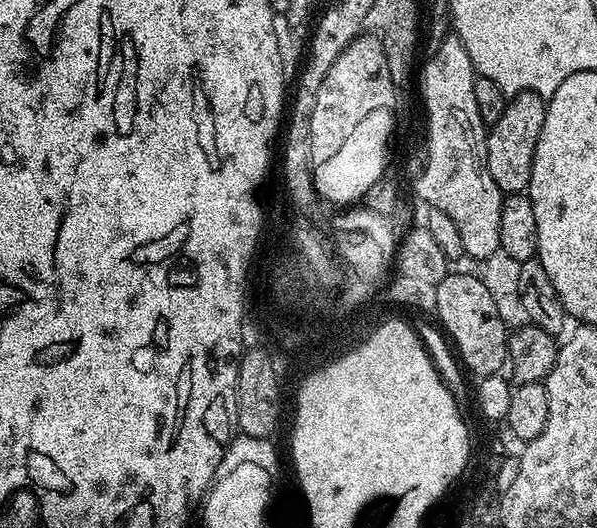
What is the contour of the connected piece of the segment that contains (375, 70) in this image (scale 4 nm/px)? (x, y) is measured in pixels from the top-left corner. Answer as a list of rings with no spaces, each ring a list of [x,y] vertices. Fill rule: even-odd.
[[[374,36],[353,39],[326,73],[325,80],[318,89],[316,104],[313,105],[309,127],[312,133],[312,156],[315,164],[335,154],[352,135],[353,128],[369,112],[378,109],[391,110],[395,97],[397,91],[389,76],[385,52],[379,39]]]

